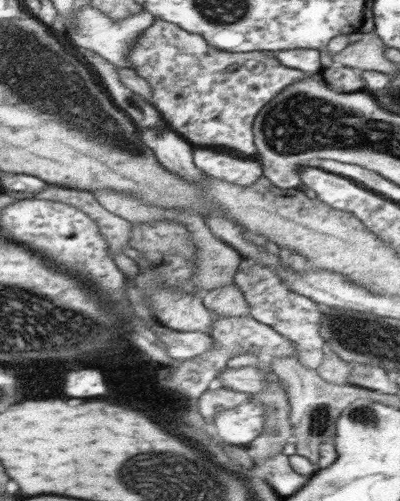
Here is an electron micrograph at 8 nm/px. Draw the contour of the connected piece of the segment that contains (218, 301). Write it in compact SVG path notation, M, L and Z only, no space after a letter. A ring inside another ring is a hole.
M235 283L207 290L202 297L202 303L214 317L250 316L243 293Z

